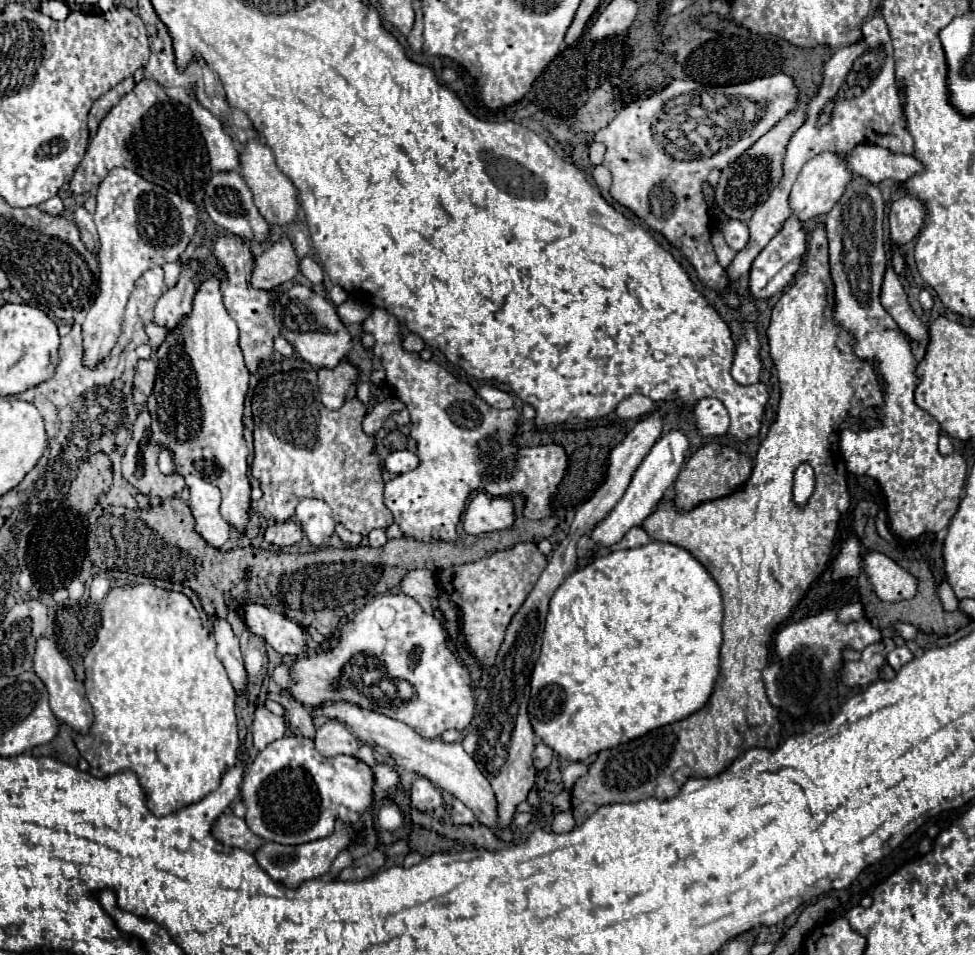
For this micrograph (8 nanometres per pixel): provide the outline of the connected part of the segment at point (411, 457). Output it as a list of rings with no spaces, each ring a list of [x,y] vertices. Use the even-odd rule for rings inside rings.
[[[403,449],[403,451],[393,451],[383,459],[383,469],[391,475],[399,475],[399,473],[407,473],[411,469],[415,469],[419,463],[417,455]]]

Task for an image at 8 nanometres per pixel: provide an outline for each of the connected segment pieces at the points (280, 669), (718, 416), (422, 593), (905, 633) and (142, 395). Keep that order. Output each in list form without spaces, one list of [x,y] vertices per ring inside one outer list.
[[[279,663],[279,665],[273,669],[271,679],[273,679],[283,691],[289,691],[291,685],[293,685],[293,677],[291,677],[291,671],[289,671],[289,665],[287,665],[287,663]]]
[[[701,399],[695,407],[695,425],[703,437],[725,435],[729,429],[729,415],[719,399]]]
[[[415,569],[401,581],[401,591],[411,595],[427,613],[433,613],[433,599],[439,595],[437,575],[429,569]]]
[[[897,623],[895,629],[901,633],[901,637],[905,641],[915,641],[917,639],[917,633],[919,633],[919,629],[913,627],[913,625],[909,625],[909,623]]]
[[[151,359],[137,363],[135,381],[133,381],[133,399],[135,399],[135,403],[145,403],[147,401],[147,397],[153,391],[155,375],[157,375],[157,367]]]

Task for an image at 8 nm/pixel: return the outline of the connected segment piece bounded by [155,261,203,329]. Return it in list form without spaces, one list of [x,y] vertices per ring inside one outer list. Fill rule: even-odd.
[[[187,261],[181,267],[181,277],[173,289],[167,289],[155,307],[155,321],[167,321],[167,329],[179,325],[183,315],[191,313],[193,295],[197,291],[195,275],[203,273],[203,265]]]

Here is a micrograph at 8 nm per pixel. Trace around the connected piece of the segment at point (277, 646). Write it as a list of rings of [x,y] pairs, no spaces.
[[[245,603],[243,613],[247,627],[263,637],[283,657],[299,657],[307,653],[307,633],[301,625],[255,603]]]

